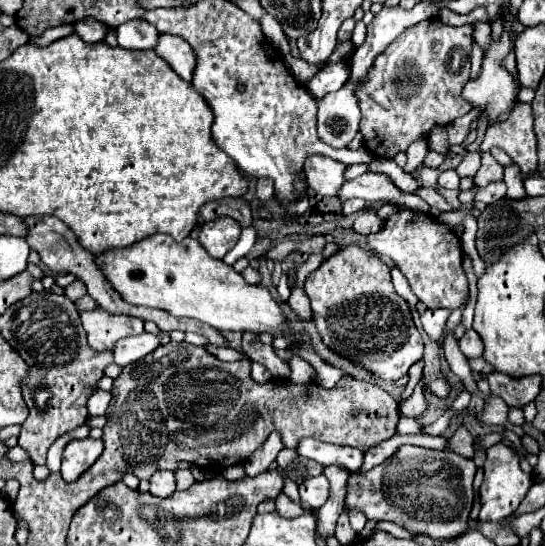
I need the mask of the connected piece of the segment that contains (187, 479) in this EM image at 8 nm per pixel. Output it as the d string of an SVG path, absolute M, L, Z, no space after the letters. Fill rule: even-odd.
M179 469L179 471L175 473L175 477L177 477L177 489L179 489L179 491L185 491L185 489L189 489L189 487L195 483L191 471L187 471L187 469Z

